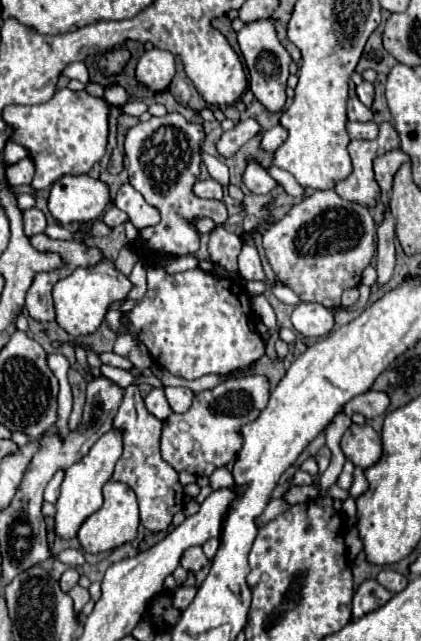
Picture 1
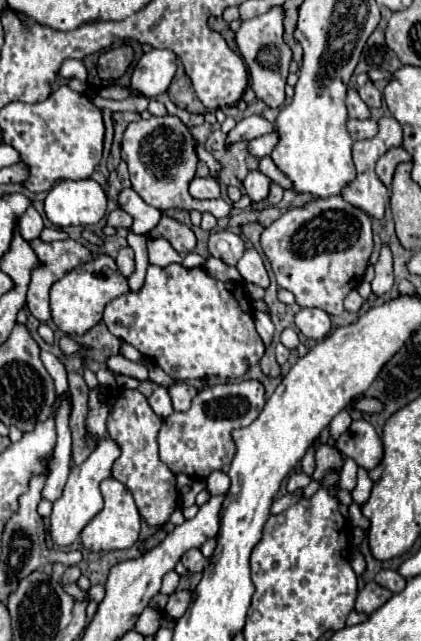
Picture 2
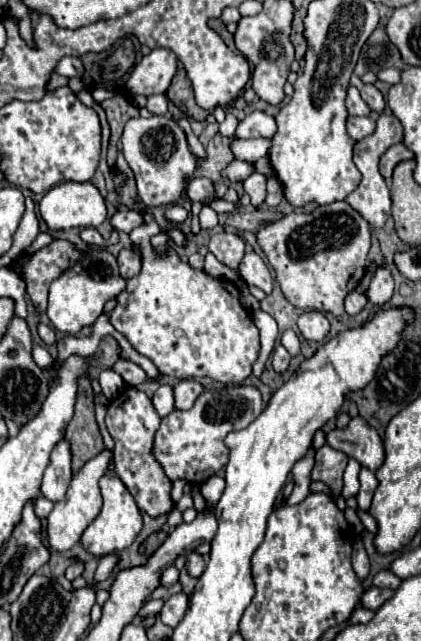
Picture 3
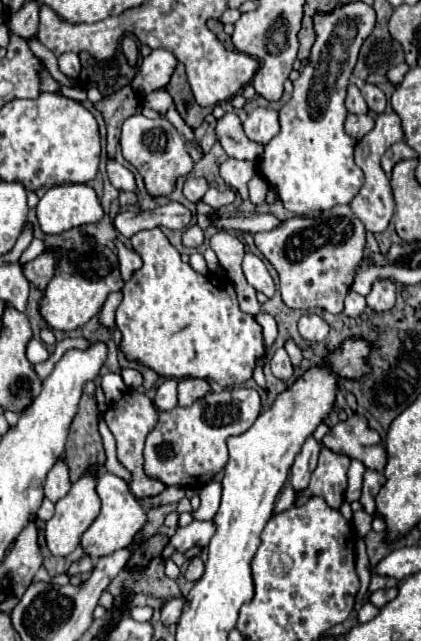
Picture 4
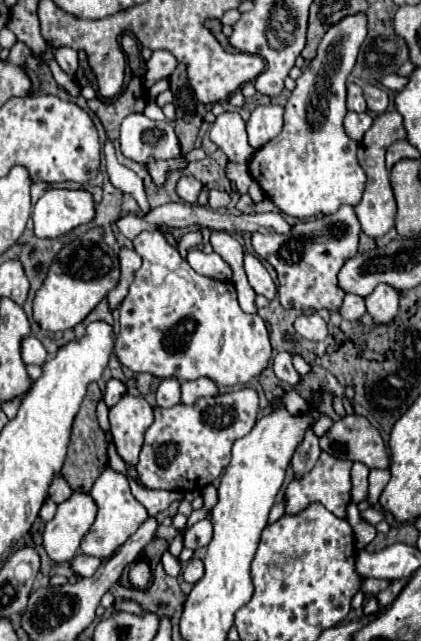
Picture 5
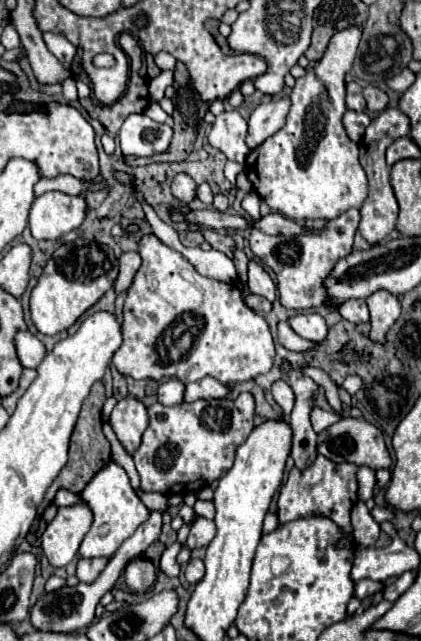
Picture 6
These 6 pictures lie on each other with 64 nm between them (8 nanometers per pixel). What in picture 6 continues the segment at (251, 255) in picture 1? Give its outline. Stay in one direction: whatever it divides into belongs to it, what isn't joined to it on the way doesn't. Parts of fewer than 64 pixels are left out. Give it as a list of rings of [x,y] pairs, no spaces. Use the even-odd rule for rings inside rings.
[[[250,262],[248,266],[248,286],[254,294],[264,296],[266,300],[274,302],[276,296],[276,284],[272,282],[272,278],[264,272],[262,266],[258,266],[256,262]]]

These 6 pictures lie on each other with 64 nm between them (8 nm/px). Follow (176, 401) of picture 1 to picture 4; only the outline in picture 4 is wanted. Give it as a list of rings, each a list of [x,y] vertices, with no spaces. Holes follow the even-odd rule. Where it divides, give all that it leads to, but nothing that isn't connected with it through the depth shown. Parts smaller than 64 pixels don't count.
[[[182,380],[178,384],[178,404],[180,406],[192,406],[198,398],[206,396],[210,392],[210,384],[206,380]]]

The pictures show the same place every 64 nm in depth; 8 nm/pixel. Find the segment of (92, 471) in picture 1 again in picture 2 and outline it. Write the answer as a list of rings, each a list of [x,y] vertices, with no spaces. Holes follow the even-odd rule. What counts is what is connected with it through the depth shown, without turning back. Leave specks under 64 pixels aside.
[[[106,436],[106,438],[100,438],[98,448],[88,456],[88,460],[84,464],[72,466],[68,484],[64,486],[64,494],[62,494],[62,498],[58,498],[54,502],[54,508],[52,508],[52,514],[50,514],[50,536],[52,536],[52,542],[56,546],[66,548],[74,540],[78,540],[84,526],[100,512],[102,494],[100,494],[98,486],[104,478],[112,476],[112,464],[114,464],[116,456],[120,456],[120,450],[116,448],[116,442]]]

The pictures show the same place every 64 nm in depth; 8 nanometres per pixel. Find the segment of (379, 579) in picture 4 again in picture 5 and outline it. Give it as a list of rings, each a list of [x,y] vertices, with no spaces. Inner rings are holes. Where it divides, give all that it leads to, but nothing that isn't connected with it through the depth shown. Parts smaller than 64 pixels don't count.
[[[364,578],[362,580],[362,592],[364,594],[372,594],[372,596],[376,596],[378,592],[382,592],[382,590],[386,590],[388,588],[388,580],[378,580],[378,578]]]

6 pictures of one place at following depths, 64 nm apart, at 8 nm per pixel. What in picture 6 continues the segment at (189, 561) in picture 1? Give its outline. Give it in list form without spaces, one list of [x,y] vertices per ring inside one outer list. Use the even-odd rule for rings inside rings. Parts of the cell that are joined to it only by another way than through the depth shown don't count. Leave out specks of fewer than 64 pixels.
[[[192,558],[192,560],[186,564],[184,574],[186,574],[186,580],[188,580],[192,586],[198,584],[198,582],[202,580],[202,576],[204,576],[204,562],[202,562],[200,558]]]

